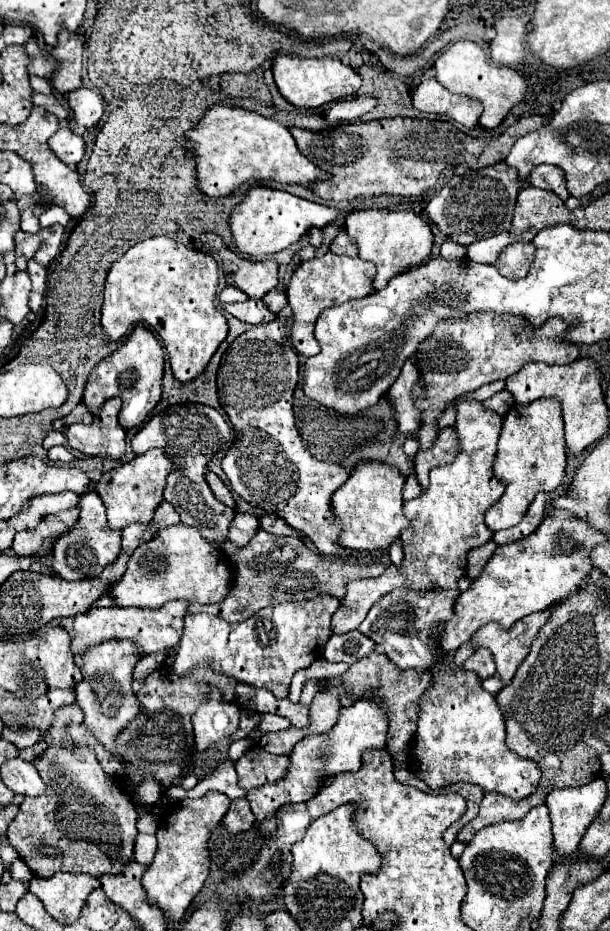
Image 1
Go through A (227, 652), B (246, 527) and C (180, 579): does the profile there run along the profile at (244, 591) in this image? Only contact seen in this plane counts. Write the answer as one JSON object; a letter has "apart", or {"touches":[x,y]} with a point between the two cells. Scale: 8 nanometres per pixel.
{"A":{"touches":[231,621]},"B":{"touches":[247,541]},"C":{"touches":[230,588]}}

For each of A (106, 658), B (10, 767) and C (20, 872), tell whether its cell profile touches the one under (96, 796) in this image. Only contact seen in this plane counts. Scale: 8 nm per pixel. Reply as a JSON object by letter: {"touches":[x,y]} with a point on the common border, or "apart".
{"A":{"touches":[82,711]},"B":{"touches":[43,780]},"C":{"touches":[27,865]}}

